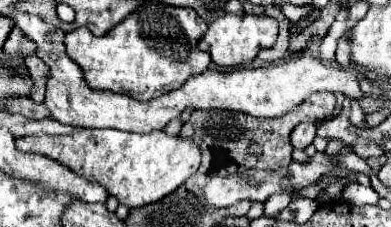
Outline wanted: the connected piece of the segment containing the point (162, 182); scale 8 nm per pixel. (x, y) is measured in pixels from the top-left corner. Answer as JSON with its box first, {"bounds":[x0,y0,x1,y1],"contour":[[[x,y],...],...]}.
{"bounds":[16,129,200,207],"contour":[[[78,129],[72,135],[32,135],[16,139],[16,149],[24,153],[38,153],[46,155],[60,165],[76,171],[76,175],[86,177],[92,183],[100,183],[110,195],[114,195],[122,205],[126,207],[142,207],[148,203],[154,203],[166,195],[170,195],[174,189],[178,189],[190,175],[196,173],[200,165],[200,149],[190,141],[178,137],[170,137],[164,131],[152,131],[152,133],[128,133],[128,131],[116,131],[116,129]]]}

